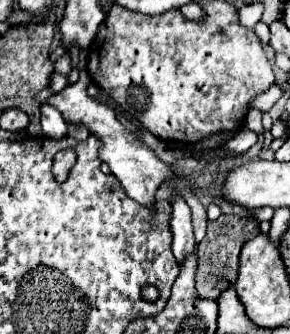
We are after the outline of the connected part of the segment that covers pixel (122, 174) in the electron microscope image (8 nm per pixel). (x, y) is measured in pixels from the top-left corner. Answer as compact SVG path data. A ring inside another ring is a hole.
M80 70L79 82L75 82L73 86L67 86L65 90L53 94L47 104L51 104L53 108L57 108L63 116L63 120L67 124L81 124L85 126L93 136L97 136L103 144L99 148L99 158L101 162L109 164L111 174L121 182L121 186L125 188L127 194L131 194L131 200L147 206L149 210L155 208L155 190L173 176L173 170L169 164L161 162L151 148L143 146L131 132L127 132L123 128L123 124L117 120L115 110L111 110L109 106L93 100L87 96L87 88L91 83L86 70Z

